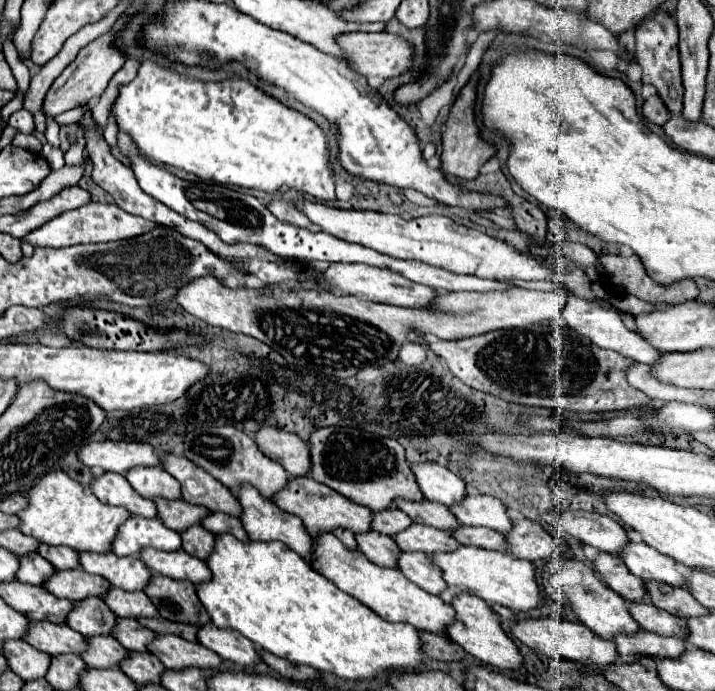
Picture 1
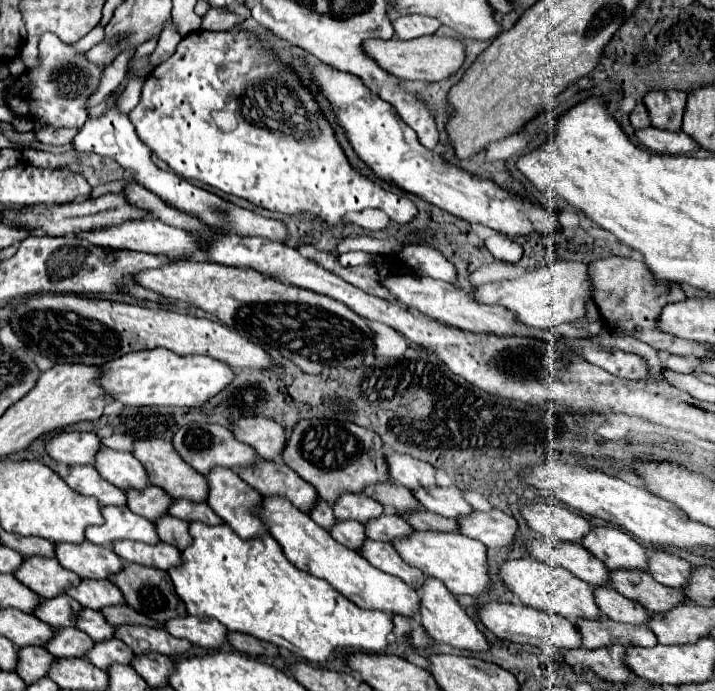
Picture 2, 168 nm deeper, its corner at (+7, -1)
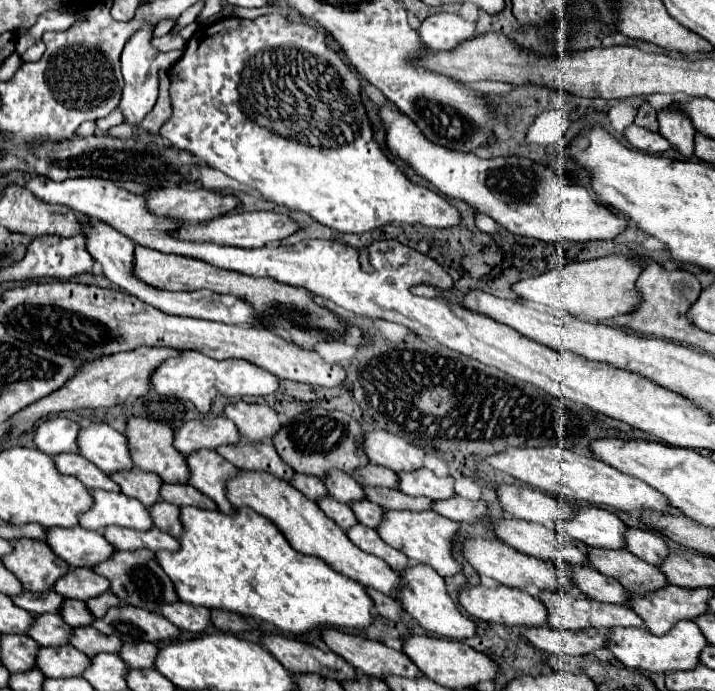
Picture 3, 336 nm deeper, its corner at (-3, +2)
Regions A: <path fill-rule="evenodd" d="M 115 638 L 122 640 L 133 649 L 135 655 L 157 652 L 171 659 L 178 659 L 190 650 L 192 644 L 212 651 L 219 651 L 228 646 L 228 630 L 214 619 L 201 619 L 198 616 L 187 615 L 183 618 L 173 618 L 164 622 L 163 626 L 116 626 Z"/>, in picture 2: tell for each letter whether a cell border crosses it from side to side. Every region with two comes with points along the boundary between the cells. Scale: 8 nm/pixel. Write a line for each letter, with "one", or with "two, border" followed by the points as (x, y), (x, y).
A: two, border (162, 626), (176, 637), (186, 639), (191, 645)

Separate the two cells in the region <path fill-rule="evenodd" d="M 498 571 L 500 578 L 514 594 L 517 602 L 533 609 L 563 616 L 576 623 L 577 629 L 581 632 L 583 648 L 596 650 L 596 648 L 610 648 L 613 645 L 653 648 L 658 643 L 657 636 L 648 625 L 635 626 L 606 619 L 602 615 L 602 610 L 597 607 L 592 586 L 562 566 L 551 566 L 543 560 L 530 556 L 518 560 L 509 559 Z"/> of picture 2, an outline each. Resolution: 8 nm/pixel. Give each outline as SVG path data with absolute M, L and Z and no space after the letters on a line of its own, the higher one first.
M530 556L518 560L509 559L500 566L498 571L500 578L514 594L517 602L523 603L523 605L563 616L573 623L605 618L602 610L597 607L592 586L562 566L551 566L543 560Z
M604 618L577 621L576 627L581 632L582 647L589 650L613 645L653 648L658 643L657 636L648 625L635 626Z

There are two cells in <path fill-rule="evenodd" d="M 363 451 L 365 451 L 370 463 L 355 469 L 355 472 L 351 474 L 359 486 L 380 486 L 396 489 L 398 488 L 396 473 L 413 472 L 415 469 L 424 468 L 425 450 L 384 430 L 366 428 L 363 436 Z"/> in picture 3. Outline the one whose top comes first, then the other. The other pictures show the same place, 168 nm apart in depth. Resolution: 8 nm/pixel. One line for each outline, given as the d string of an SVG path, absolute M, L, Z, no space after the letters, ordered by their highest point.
M366 428L363 451L370 463L387 467L394 473L413 472L415 469L424 468L425 450L384 430Z
M367 463L367 465L355 469L351 477L357 481L359 486L398 488L398 477L396 477L396 473L391 471L391 469L387 469L387 467L382 467L382 465L374 465L374 463Z

